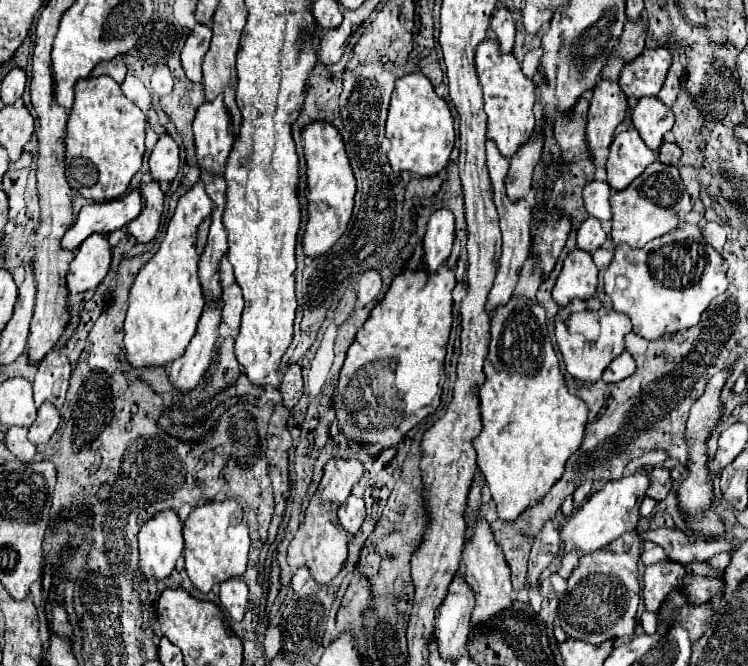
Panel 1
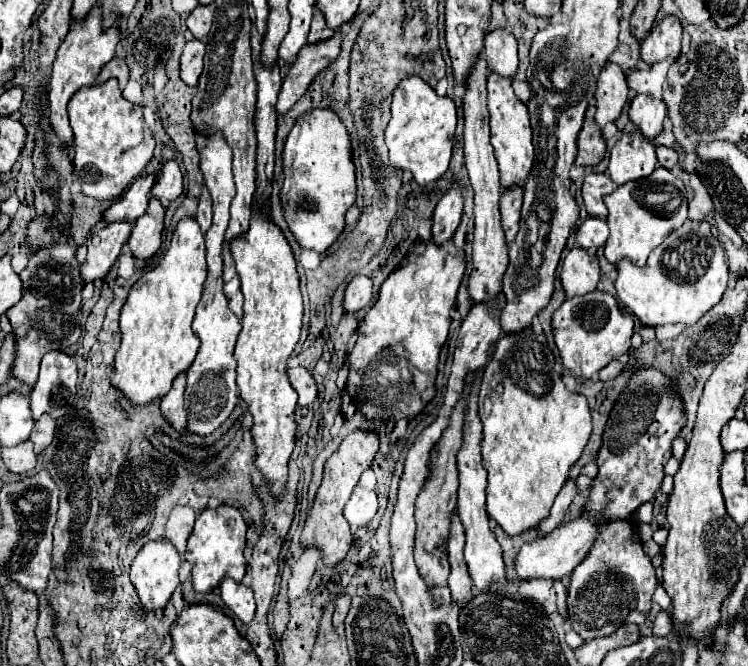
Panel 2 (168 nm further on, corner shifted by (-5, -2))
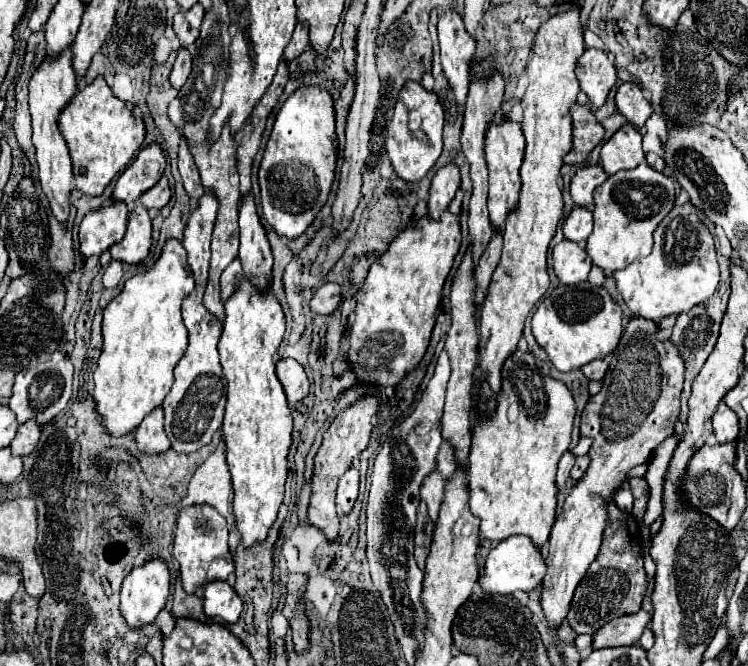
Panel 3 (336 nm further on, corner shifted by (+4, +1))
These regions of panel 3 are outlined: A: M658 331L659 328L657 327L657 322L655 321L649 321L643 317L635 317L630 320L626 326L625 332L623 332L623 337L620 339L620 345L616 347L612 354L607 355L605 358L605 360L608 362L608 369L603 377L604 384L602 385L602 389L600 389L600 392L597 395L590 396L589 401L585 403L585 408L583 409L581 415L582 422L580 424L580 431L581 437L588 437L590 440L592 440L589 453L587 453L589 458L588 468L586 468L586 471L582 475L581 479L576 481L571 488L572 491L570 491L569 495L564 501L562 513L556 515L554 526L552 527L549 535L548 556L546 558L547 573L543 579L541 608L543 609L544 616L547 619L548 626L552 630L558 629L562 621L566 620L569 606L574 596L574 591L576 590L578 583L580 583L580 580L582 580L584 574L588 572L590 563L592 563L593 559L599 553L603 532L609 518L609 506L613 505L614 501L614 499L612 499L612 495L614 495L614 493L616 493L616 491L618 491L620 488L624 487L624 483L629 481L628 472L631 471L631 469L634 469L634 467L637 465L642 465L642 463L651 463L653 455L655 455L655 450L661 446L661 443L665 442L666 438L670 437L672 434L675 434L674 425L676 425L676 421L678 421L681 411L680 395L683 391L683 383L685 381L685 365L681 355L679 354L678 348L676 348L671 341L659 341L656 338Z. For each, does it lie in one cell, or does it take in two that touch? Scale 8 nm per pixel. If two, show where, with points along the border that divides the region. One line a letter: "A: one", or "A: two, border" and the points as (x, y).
A: one

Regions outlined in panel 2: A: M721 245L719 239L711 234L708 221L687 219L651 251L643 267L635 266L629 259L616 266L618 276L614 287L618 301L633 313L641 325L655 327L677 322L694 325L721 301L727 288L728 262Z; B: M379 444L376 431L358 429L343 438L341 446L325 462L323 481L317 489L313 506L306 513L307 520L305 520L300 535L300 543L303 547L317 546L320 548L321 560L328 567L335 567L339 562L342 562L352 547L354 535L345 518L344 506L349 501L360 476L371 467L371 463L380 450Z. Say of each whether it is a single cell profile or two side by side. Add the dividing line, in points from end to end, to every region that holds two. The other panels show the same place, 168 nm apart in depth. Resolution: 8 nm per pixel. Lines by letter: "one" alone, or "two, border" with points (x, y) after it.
A: one
B: one

